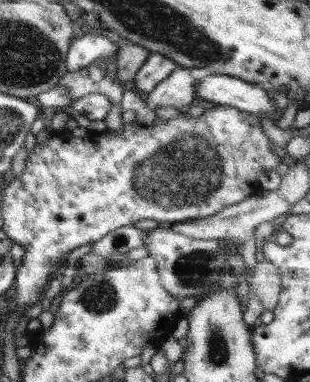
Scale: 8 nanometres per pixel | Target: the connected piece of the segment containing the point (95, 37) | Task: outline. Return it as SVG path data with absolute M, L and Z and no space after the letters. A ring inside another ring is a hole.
M81 30L77 40L72 40L67 54L67 69L71 72L81 71L101 58L117 56L119 48L106 36L95 30Z

